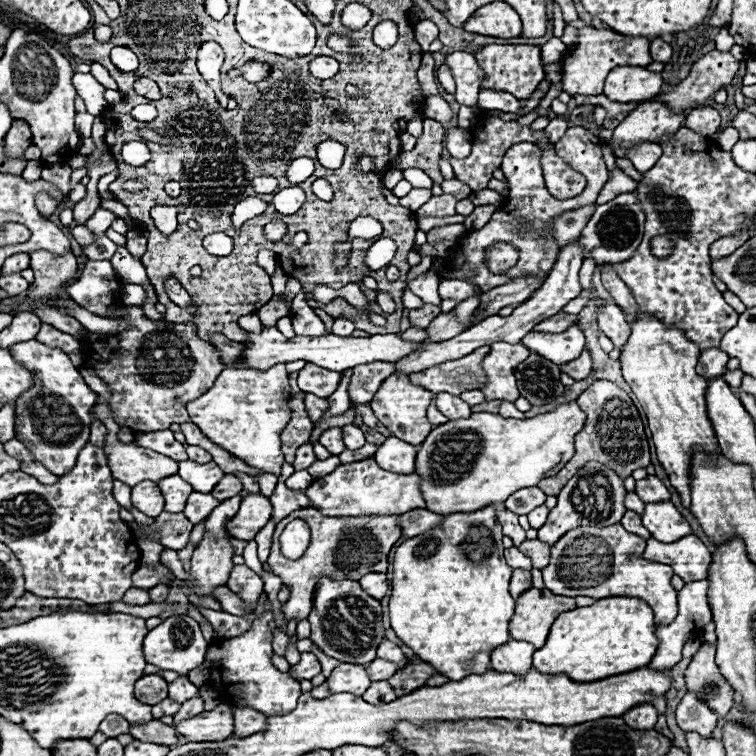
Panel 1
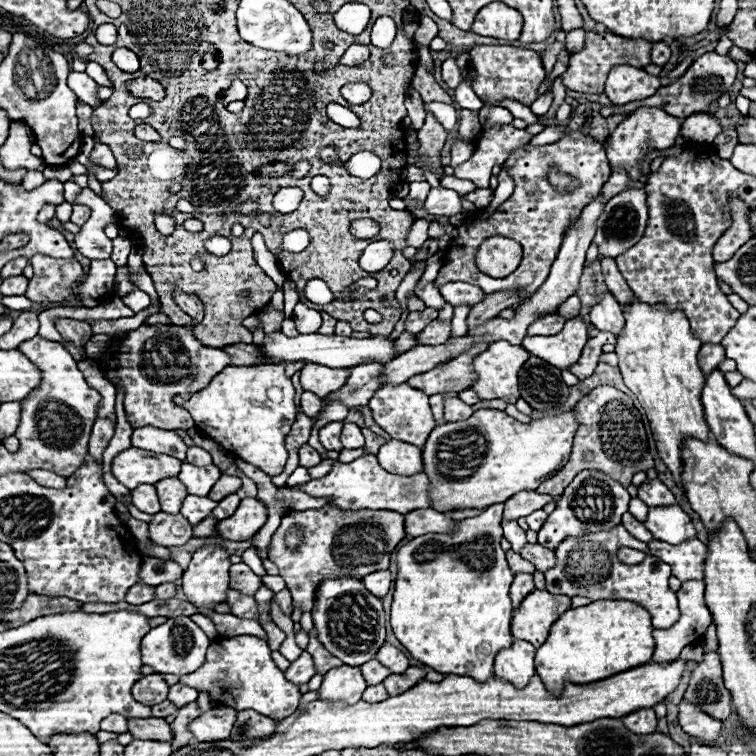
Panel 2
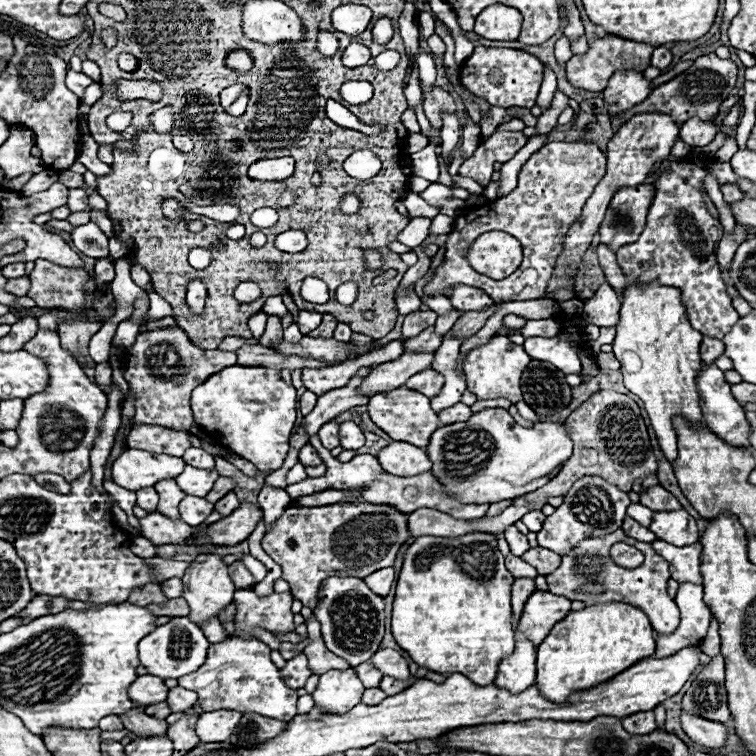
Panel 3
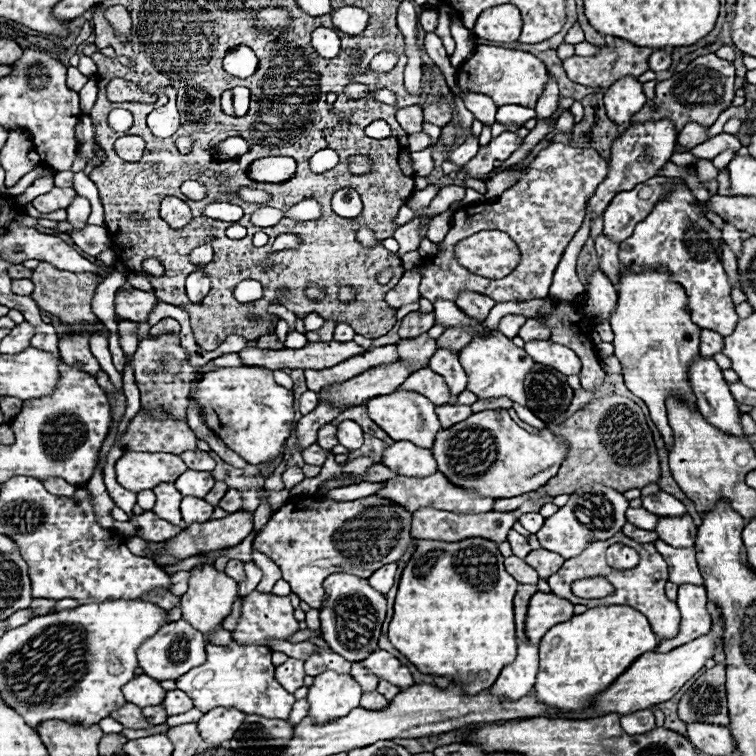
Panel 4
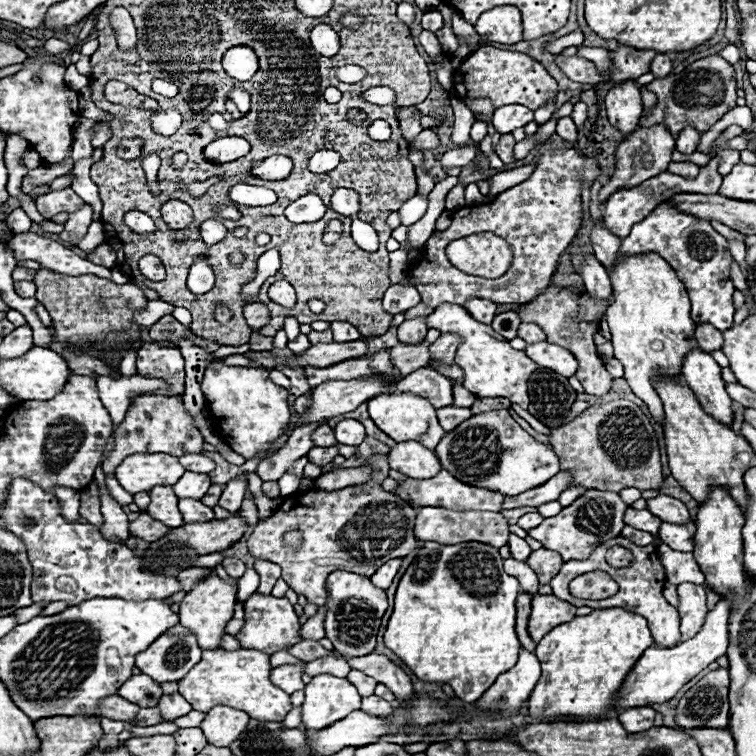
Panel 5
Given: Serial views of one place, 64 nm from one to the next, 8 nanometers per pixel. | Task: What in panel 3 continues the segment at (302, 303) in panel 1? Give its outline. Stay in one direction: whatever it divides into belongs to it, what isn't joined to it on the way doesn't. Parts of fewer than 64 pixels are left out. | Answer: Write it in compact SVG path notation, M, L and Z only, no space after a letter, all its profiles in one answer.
M298 310L298 328L302 334L310 334L318 324L322 322L322 316L318 312L308 312L308 310Z

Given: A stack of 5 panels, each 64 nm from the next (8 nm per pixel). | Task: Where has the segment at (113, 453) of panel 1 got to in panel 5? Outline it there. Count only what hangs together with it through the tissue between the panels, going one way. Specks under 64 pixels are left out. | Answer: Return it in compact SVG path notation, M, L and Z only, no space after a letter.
M132 454L116 466L116 478L130 494L150 492L154 486L172 486L186 468L170 454Z

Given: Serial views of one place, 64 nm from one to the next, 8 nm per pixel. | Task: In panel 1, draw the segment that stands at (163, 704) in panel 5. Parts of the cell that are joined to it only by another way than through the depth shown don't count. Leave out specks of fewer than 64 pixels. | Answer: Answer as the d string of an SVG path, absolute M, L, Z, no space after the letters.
M178 676L174 682L170 682L168 696L178 702L186 702L190 696L196 696L196 692L198 692L198 688L186 676Z

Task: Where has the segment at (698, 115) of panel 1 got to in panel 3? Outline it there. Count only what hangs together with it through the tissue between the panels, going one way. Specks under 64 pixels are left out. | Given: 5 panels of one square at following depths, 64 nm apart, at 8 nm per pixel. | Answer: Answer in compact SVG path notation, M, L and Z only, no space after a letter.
M690 118L680 128L680 138L690 146L706 146L714 140L716 134L718 134L718 128L716 128L714 120Z

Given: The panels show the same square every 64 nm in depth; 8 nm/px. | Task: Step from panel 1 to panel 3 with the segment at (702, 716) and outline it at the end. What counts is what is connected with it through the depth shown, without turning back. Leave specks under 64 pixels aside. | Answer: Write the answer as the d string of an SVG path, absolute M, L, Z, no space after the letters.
M682 712L680 716L684 732L696 742L700 748L722 748L726 744L726 726L720 722L704 720L696 714Z

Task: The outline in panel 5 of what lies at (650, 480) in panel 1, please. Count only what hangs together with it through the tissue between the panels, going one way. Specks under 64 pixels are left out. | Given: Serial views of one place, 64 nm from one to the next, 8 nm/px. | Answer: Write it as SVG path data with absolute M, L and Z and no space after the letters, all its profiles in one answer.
M660 494L660 496L656 496L656 498L646 500L646 504L648 504L648 510L650 510L654 516L658 516L660 520L664 520L664 522L684 524L686 520L690 520L688 508L686 508L680 500L672 498L672 496Z

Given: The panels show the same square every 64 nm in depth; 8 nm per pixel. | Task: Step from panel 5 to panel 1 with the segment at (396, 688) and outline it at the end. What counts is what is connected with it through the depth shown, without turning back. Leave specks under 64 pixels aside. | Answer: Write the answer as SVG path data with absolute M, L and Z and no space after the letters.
M382 640L380 646L378 646L378 658L384 658L384 660L390 660L390 662L396 662L396 664L404 664L406 662L406 656L402 654L400 646L390 642L390 640Z

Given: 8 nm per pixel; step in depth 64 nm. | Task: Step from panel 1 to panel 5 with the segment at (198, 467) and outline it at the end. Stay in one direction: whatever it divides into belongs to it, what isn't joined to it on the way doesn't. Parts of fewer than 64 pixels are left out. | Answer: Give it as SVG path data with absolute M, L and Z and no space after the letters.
M184 472L184 476L174 484L174 492L178 498L202 498L208 488L212 486L212 480L208 474L198 472Z

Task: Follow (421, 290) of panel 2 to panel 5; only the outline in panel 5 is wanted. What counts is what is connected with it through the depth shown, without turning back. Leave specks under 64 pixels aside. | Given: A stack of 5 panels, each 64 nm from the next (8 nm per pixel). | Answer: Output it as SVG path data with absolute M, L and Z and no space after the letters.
M440 304L428 316L428 324L430 328L436 328L440 332L458 332L464 338L456 352L456 364L464 370L466 390L470 390L478 398L508 398L512 404L520 404L522 408L526 408L528 404L526 380L530 378L530 372L534 372L538 366L522 350L512 348L510 342L502 334L498 334L492 326L478 324L458 304Z

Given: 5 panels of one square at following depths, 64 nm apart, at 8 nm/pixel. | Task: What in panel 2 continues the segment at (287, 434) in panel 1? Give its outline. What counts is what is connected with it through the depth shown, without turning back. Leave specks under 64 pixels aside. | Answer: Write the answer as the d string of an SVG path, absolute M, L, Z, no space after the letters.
M298 406L298 414L296 414L296 420L294 420L294 424L292 424L292 430L290 430L288 436L286 436L288 462L286 462L286 466L284 466L284 472L274 478L274 484L276 484L276 486L284 486L284 484L286 484L286 478L290 476L290 472L296 470L296 466L298 466L298 448L308 442L310 430L312 430L312 420L310 420L310 418L300 410L300 406Z

